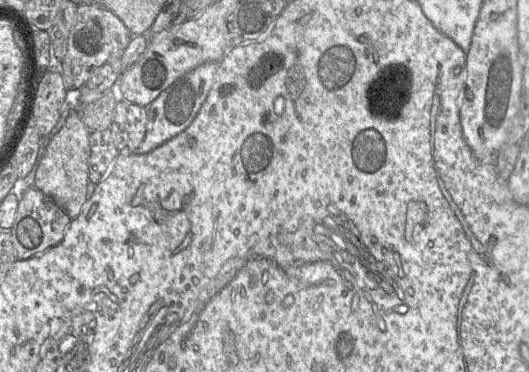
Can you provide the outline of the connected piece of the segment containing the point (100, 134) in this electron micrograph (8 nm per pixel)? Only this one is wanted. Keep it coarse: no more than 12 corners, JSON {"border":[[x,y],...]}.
{"border":[[111,129],[90,132],[89,180],[104,179],[119,155]]}

